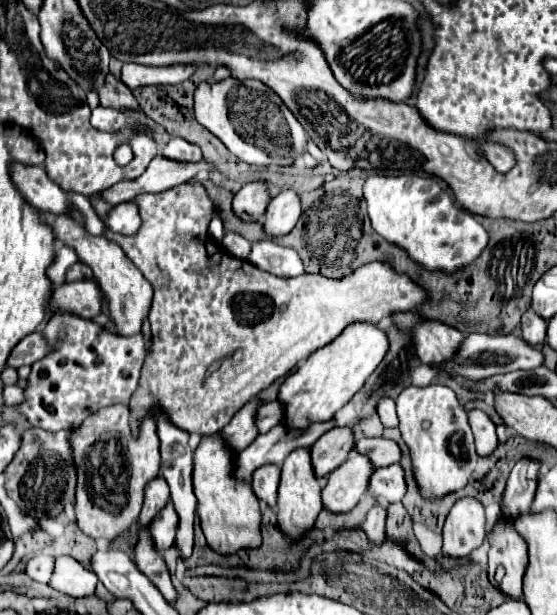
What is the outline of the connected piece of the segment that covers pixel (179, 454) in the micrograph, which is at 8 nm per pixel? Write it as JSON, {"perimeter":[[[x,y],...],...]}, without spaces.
{"perimeter":[[[157,418],[157,432],[161,438],[161,476],[167,480],[169,488],[171,488],[171,500],[173,506],[179,514],[179,532],[177,532],[177,540],[175,544],[181,550],[181,558],[191,556],[193,550],[193,516],[195,516],[195,494],[193,494],[193,486],[191,486],[191,470],[193,470],[193,462],[191,462],[191,446],[189,446],[189,434],[185,430],[177,430],[173,426],[173,422],[169,422],[169,418]]]}

